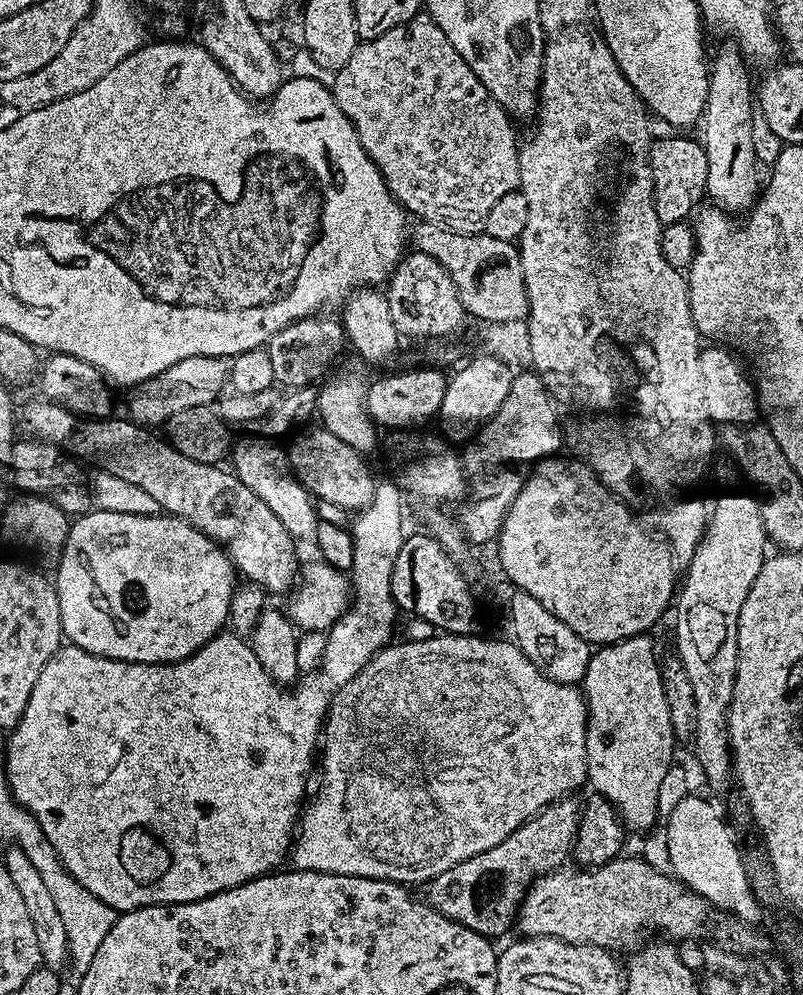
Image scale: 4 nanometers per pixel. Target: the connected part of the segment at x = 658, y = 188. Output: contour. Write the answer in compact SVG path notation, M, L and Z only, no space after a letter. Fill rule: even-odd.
M688 134L672 135L676 136L660 136L657 140L655 137L648 146L648 169L652 175L652 206L658 214L661 225L687 221L701 203L699 200L705 199L708 187L706 182L708 163L704 145L699 139L692 137L691 140L690 137L684 136Z

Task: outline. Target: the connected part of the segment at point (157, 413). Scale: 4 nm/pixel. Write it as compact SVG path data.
M218 356L182 358L182 362L162 370L156 376L151 376L133 391L136 393L132 396L131 415L144 426L163 425L174 414L178 414L178 410L210 403L225 391L228 366L229 361Z

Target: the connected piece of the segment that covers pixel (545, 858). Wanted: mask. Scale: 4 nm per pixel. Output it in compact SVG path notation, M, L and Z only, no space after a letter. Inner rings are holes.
M572 798L547 804L537 816L530 817L518 830L498 842L498 846L490 846L490 850L474 854L427 881L423 899L446 918L483 936L497 938L511 924L513 927L529 883L569 863L580 825L580 809L581 805L575 804Z

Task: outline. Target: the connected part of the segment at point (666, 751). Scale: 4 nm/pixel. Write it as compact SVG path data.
M641 634L613 644L597 647L588 659L582 691L588 705L588 729L586 730L587 783L593 784L599 795L605 796L620 813L620 819L629 829L648 828L658 820L656 803L658 786L673 767L672 747L678 744L670 726L670 706L666 706L664 683L660 673L661 661L656 660L656 648L651 635Z

